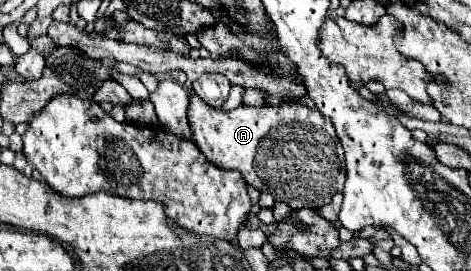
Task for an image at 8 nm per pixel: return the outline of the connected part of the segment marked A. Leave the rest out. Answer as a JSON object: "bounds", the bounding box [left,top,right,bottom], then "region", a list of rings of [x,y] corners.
{"bounds":[190,95,346,209],"region":[[[192,95],[190,103],[190,127],[192,137],[204,157],[222,167],[222,169],[236,169],[242,173],[246,183],[254,185],[260,191],[268,191],[274,195],[276,201],[284,201],[292,209],[320,209],[322,205],[330,203],[336,193],[344,189],[346,181],[346,161],[344,149],[338,141],[334,125],[330,117],[322,115],[318,109],[312,109],[302,103],[282,103],[278,107],[246,107],[240,105],[232,111],[214,109],[204,103],[198,95]]]}

